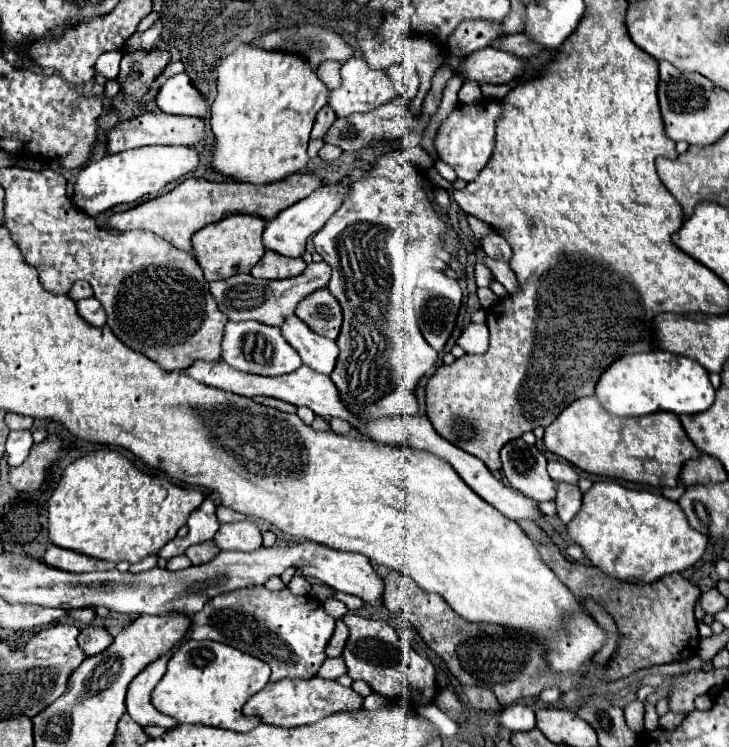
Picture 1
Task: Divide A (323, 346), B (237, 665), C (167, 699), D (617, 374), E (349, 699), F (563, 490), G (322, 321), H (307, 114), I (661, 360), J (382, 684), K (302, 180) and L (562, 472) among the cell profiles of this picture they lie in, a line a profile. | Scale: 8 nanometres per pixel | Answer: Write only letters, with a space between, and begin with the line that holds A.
A
B C
D I
E
F
G
H
J
K
L

